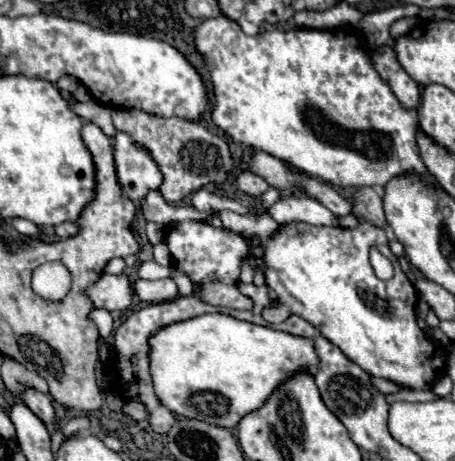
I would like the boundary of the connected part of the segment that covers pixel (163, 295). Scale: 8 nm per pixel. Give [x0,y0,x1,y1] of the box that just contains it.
[134,279,178,303]

